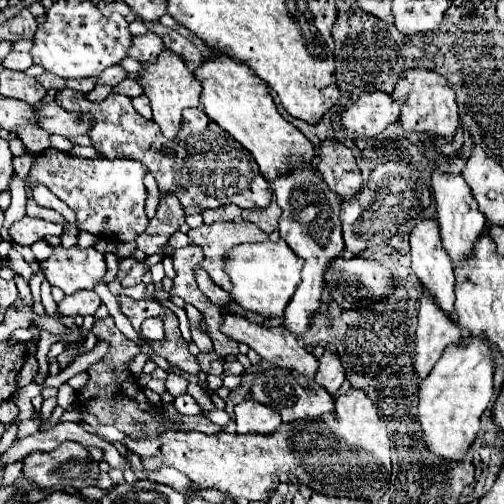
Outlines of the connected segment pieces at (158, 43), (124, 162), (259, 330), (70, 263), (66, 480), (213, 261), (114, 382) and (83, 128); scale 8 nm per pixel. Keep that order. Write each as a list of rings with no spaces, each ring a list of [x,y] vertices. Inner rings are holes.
[[[145,33],[141,37],[133,37],[131,49],[127,53],[131,53],[131,57],[139,63],[147,63],[147,61],[155,61],[157,55],[163,51],[163,41],[161,37],[157,37],[155,33]]]
[[[47,149],[37,165],[31,167],[29,183],[35,187],[39,181],[61,201],[65,201],[75,211],[81,231],[103,239],[135,241],[149,223],[145,215],[145,173],[145,165],[135,159],[81,159],[69,157],[63,151]]]
[[[223,307],[221,313],[223,313],[221,331],[223,331],[227,337],[231,337],[231,339],[235,339],[235,341],[239,341],[239,343],[249,345],[255,353],[261,355],[261,359],[265,359],[265,361],[269,361],[269,363],[273,363],[273,365],[277,365],[277,367],[291,369],[291,371],[293,371],[293,377],[295,377],[299,383],[305,383],[307,379],[313,379],[313,377],[315,377],[315,373],[317,373],[317,359],[315,359],[311,353],[307,353],[307,351],[303,349],[303,345],[299,343],[299,339],[297,339],[295,335],[287,333],[287,331],[283,329],[283,325],[265,327],[265,325],[261,325],[261,323],[253,323],[253,321],[249,321],[249,319],[245,319],[245,317],[235,315],[233,311],[229,311],[229,307]]]
[[[61,245],[53,247],[51,257],[39,261],[39,267],[45,279],[53,287],[63,289],[65,295],[73,295],[79,289],[93,289],[97,281],[103,281],[107,271],[105,257],[93,247],[63,249]]]
[[[65,441],[57,449],[43,453],[35,451],[23,459],[23,475],[25,479],[33,481],[39,489],[51,489],[51,487],[87,487],[93,485],[97,475],[99,475],[99,463],[89,459],[89,453],[85,451],[83,445],[75,441]]]
[[[231,221],[231,223],[213,223],[213,225],[201,225],[197,229],[191,229],[189,239],[197,243],[203,253],[203,269],[209,273],[215,285],[219,285],[223,291],[231,289],[231,281],[223,269],[225,253],[239,245],[239,243],[255,243],[255,241],[265,241],[267,235],[261,233],[255,225],[247,221]]]
[[[111,317],[97,321],[93,325],[93,333],[97,335],[97,341],[109,341],[111,351],[107,353],[107,357],[103,357],[99,363],[91,365],[87,369],[89,373],[89,383],[87,387],[77,391],[77,401],[81,405],[81,409],[93,413],[103,425],[115,425],[119,431],[123,431],[129,437],[139,437],[139,435],[159,435],[165,431],[165,421],[173,421],[179,423],[181,429],[193,429],[193,431],[201,431],[201,433],[217,433],[221,431],[219,425],[213,425],[209,419],[205,419],[203,415],[197,417],[175,417],[175,419],[167,419],[155,405],[151,405],[143,393],[143,389],[135,383],[133,373],[129,371],[129,361],[141,353],[141,347],[135,345],[133,341],[129,341],[121,331],[117,333],[117,327],[113,323]],[[143,423],[145,429],[137,429],[137,425]]]
[[[41,103],[37,111],[37,125],[47,131],[47,133],[57,133],[63,137],[73,137],[73,135],[87,135],[87,129],[93,125],[91,115],[75,117],[73,113],[65,111],[57,103]]]

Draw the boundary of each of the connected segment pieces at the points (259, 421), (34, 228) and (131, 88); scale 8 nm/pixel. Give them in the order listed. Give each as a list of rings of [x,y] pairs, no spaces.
[[[253,399],[235,405],[233,415],[237,433],[273,433],[283,423],[273,409],[267,409],[267,405],[261,405]]]
[[[25,215],[23,219],[15,221],[9,229],[11,237],[15,243],[19,245],[33,245],[35,241],[41,241],[45,235],[55,235],[59,237],[63,231],[61,225],[45,221],[45,219],[37,219],[37,217],[29,217]]]
[[[127,77],[125,81],[121,81],[119,85],[115,85],[115,89],[113,89],[115,93],[121,93],[121,95],[127,95],[127,97],[137,97],[137,95],[143,95],[143,87],[135,81],[135,79],[131,79],[131,77]]]

